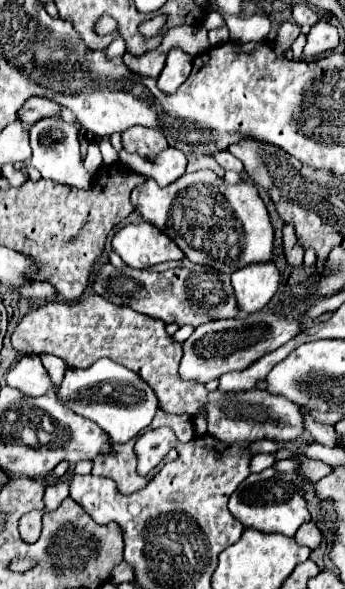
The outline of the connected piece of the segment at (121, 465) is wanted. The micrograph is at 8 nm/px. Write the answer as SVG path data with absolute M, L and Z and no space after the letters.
M135 439L115 445L115 455L99 455L93 459L93 475L101 477L139 477L137 475L137 455L135 455Z

